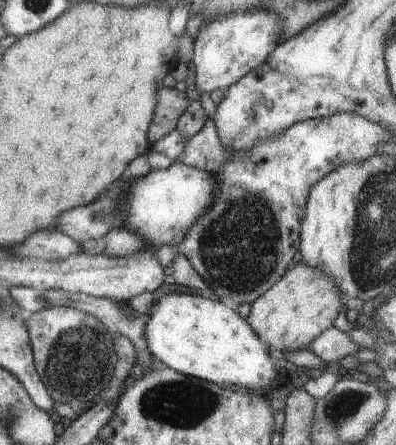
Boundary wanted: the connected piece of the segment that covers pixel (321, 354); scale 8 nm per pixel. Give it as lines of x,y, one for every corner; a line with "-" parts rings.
333,326
319,334
306,350
328,364
338,362
347,355
355,355
359,348
361,347
353,342
349,333
342,332

